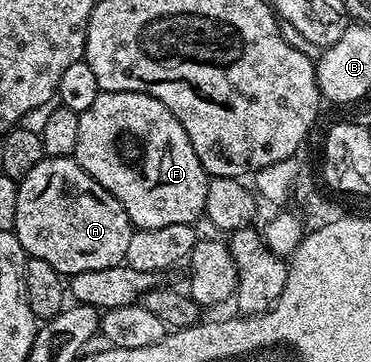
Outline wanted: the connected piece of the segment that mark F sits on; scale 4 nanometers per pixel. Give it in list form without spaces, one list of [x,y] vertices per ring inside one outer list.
[[[101,92],[96,99],[93,100],[87,111],[79,114],[79,127],[77,128],[77,148],[73,155],[79,167],[84,170],[94,182],[101,184],[101,188],[105,188],[108,192],[118,200],[121,208],[125,208],[125,212],[129,216],[132,227],[135,228],[165,228],[165,224],[185,224],[186,222],[194,223],[195,217],[203,214],[203,205],[205,204],[205,192],[207,191],[207,183],[209,175],[203,169],[201,160],[197,160],[197,152],[193,152],[193,144],[189,144],[189,136],[185,132],[185,128],[181,128],[181,124],[177,120],[177,116],[173,116],[173,112],[169,112],[169,108],[165,108],[165,104],[161,104],[161,100],[157,100],[148,94],[141,92]]]

